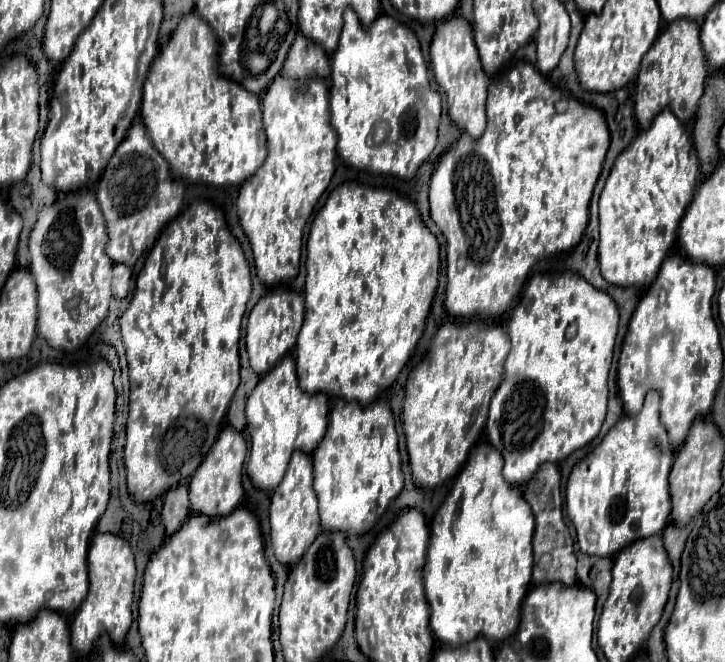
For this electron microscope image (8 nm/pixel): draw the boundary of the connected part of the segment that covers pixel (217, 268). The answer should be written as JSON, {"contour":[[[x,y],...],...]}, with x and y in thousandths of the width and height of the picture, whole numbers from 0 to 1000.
{"contour":[[[270,305],[262,308],[257,317],[251,317],[221,353],[215,363],[215,372],[204,384],[196,411],[190,414],[188,423],[188,438],[185,450],[177,462],[177,468],[166,480],[166,498],[168,498],[168,517],[174,526],[174,541],[177,541],[177,556],[179,556],[179,622],[177,622],[177,640],[174,640],[174,674],[171,674],[171,701],[174,701],[174,722],[177,722],[177,740],[188,758],[204,758],[212,755],[215,749],[226,746],[226,740],[262,725],[262,719],[270,713],[273,701],[281,695],[281,689],[290,683],[301,653],[303,640],[312,628],[314,610],[328,586],[331,568],[331,541],[328,541],[328,517],[331,517],[331,492],[334,492],[334,477],[339,468],[339,456],[348,438],[345,426],[345,405],[337,387],[337,378],[331,366],[323,360],[323,353],[314,347],[309,320],[306,314],[284,305]]]}

